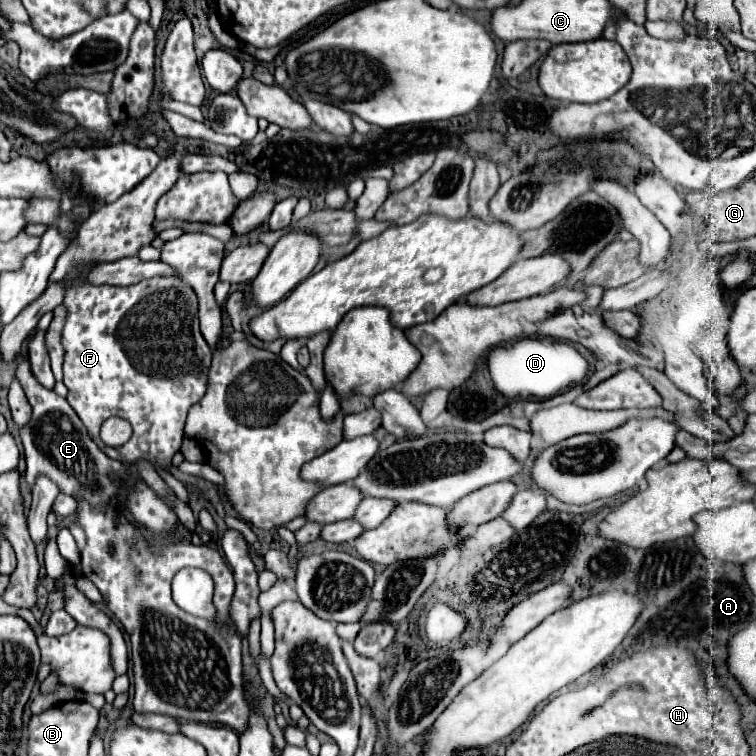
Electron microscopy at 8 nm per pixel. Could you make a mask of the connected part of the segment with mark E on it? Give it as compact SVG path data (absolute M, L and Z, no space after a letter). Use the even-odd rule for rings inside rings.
M27 356L17 364L15 378L33 406L31 422L21 430L27 478L47 474L63 492L73 494L79 502L77 522L87 534L87 546L81 552L81 570L101 590L107 608L123 624L133 642L135 686L139 688L139 708L135 708L135 712L225 724L243 734L249 726L251 712L243 696L241 638L235 630L227 628L225 640L221 626L221 622L227 620L235 590L235 580L225 560L211 546L191 544L191 532L187 532L183 540L165 542L161 556L153 556L143 528L135 526L127 514L123 514L123 506L115 496L115 478L123 478L125 482L129 478L127 466L111 460L95 446L69 402L35 380ZM181 568L201 568L211 574L215 582L213 604L219 610L219 622L185 614L185 610L173 602L171 580Z

